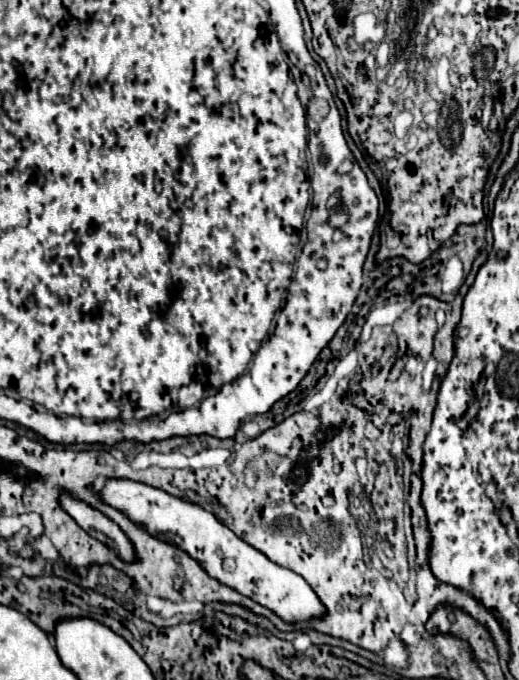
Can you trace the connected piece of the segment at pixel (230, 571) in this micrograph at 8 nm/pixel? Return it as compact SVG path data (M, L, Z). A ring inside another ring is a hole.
M109 480L101 490L101 500L125 512L133 522L145 526L151 536L179 546L199 560L209 576L267 606L285 622L303 622L313 616L323 616L323 604L299 574L271 562L263 552L243 542L223 522L219 522L215 514L203 510L201 506L131 480Z

